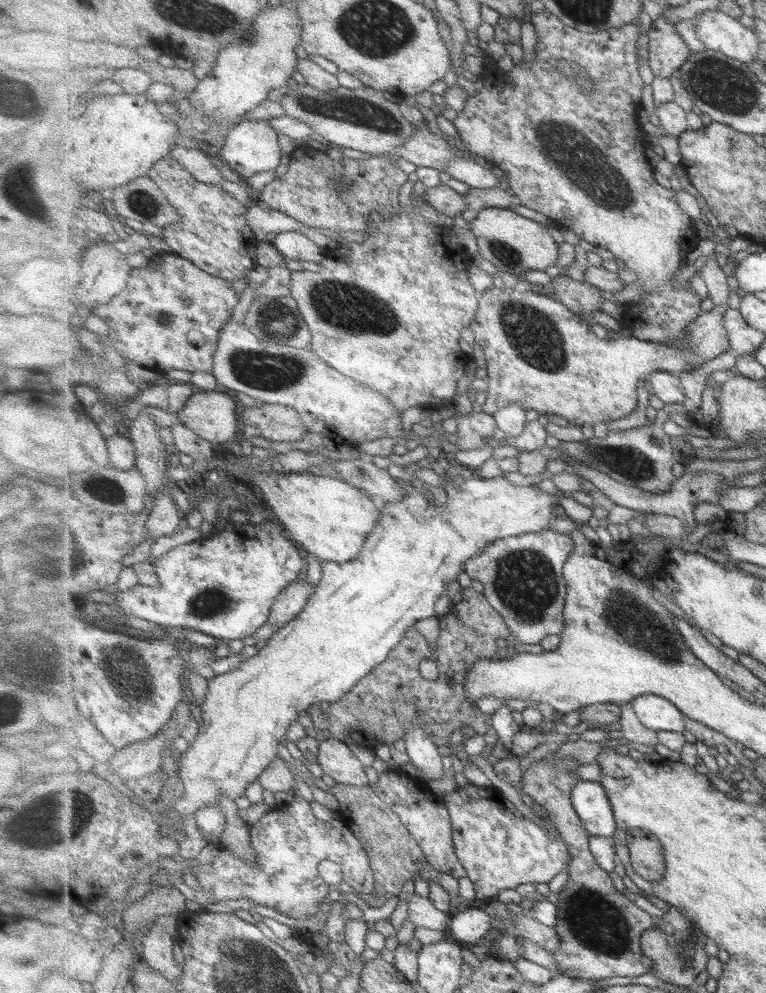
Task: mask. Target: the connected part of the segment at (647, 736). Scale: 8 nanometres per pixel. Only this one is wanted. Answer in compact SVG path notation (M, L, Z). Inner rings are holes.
M623 703L622 717L618 721L621 724L621 741L645 745L655 750L659 744L657 731L647 728L637 716L631 703Z

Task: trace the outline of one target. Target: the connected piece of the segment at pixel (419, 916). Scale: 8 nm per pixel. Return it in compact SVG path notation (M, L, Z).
M414 894L408 900L407 918L416 927L448 931L453 913L442 911L429 898Z

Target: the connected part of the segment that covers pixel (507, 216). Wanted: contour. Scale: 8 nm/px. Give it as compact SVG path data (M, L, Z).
M486 208L479 211L471 222L471 230L480 246L479 253L497 271L523 276L529 270L545 271L556 267L560 244L553 238L549 227L504 208Z

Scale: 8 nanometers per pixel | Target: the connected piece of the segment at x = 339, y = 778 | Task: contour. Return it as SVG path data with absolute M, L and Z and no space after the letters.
M329 738L319 741L317 763L323 773L337 784L348 786L369 785L362 761L351 751L346 742Z

